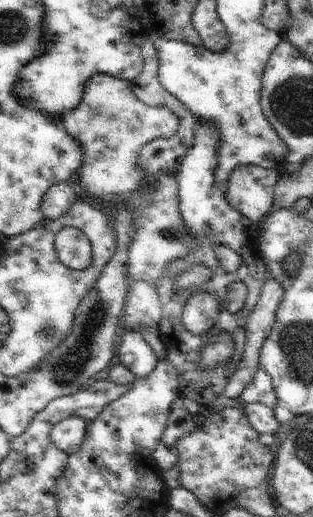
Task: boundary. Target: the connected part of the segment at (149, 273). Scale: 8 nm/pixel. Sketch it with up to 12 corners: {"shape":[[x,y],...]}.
{"shape":[[92,75],[62,116],[78,184],[133,211],[127,276],[157,292],[184,234],[176,173],[139,154],[179,120],[132,81]]}

